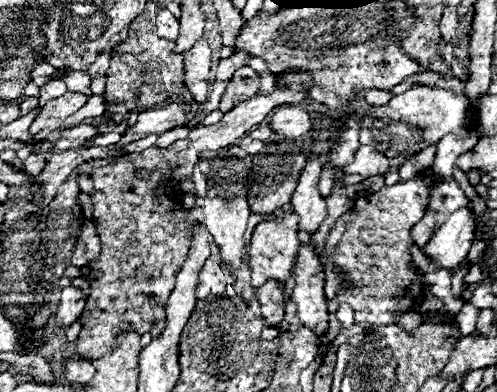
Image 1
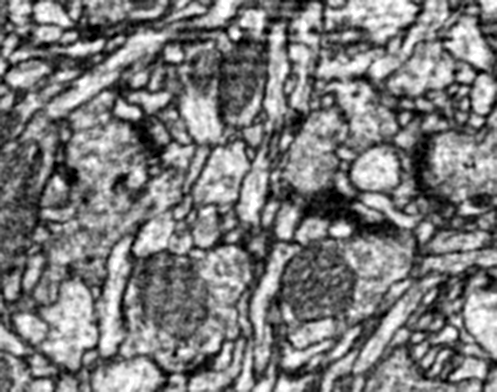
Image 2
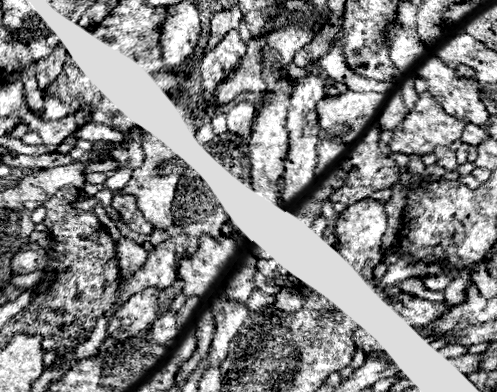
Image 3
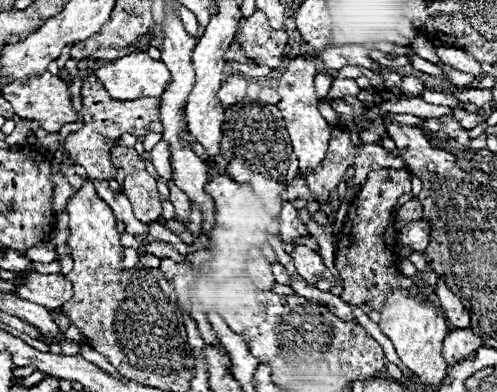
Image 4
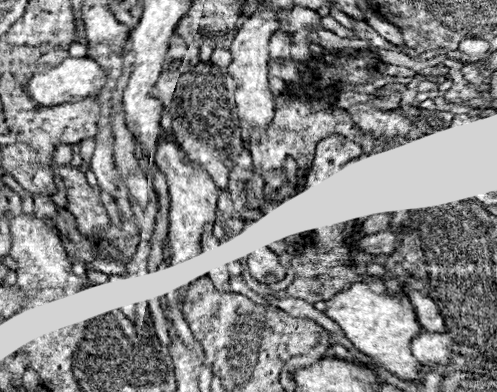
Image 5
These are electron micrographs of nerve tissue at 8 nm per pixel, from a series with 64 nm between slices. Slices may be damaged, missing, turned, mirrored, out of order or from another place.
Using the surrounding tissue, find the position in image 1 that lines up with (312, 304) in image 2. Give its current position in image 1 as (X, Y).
(365, 384)

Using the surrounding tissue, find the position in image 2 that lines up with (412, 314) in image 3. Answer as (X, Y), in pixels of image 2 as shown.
(449, 245)

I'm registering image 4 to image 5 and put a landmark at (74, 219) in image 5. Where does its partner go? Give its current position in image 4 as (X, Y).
(130, 204)

